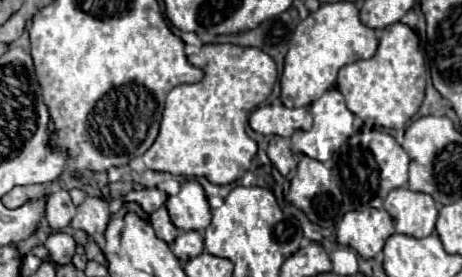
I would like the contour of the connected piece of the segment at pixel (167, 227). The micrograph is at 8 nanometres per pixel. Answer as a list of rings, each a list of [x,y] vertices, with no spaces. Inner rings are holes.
[[[162,206],[160,210],[156,210],[152,216],[150,216],[150,222],[156,230],[156,236],[160,240],[164,240],[166,244],[172,244],[174,238],[178,236],[178,228],[172,224],[172,220],[168,218],[168,210]]]

